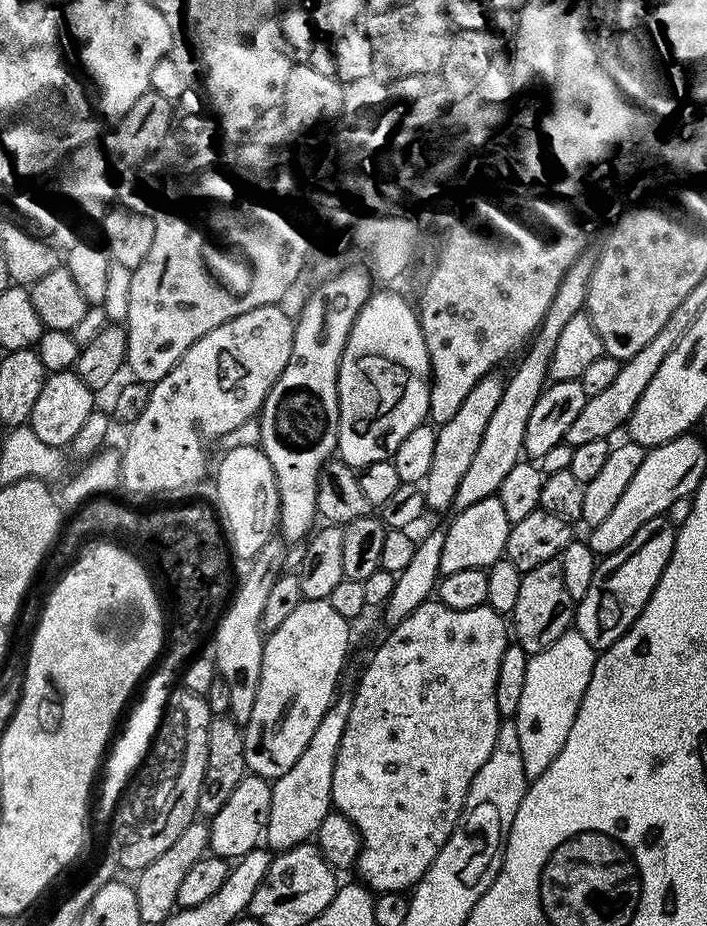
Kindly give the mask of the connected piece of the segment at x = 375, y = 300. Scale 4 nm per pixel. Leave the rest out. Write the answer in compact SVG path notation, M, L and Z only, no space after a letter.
M373 291L372 297L356 315L346 350L338 366L338 442L339 459L352 470L383 460L391 460L402 446L402 438L429 419L428 403L432 389L432 363L426 350L426 338L420 329L417 309L396 292Z

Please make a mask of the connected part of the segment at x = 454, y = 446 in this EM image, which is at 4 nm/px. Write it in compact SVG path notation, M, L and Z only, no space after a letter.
M493 374L482 378L470 394L462 401L462 406L458 406L458 411L450 422L439 425L436 428L436 441L434 442L434 462L430 462L430 474L422 482L424 497L431 511L447 513L454 502L454 494L461 485L462 478L466 475L466 470L470 467L470 462L474 459L474 454L481 445L482 434L489 425L490 418L493 417L494 410L497 409L498 402L502 399L505 386L505 377L500 374Z

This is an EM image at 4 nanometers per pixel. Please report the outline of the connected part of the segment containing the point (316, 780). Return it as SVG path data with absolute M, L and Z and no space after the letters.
M342 692L333 699L331 707L322 716L322 722L311 735L306 750L299 755L298 762L273 781L264 839L271 851L281 852L294 845L307 843L315 835L326 814L332 810L334 762L349 720L352 697L351 693Z

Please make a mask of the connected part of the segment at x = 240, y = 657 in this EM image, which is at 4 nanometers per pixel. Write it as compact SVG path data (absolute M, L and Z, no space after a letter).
M273 538L262 546L262 550L247 565L248 573L244 581L239 581L230 603L225 607L211 641L211 655L214 657L219 679L230 686L230 715L237 724L243 726L250 722L254 710L254 698L258 698L258 682L262 674L262 654L264 653L265 633L262 631L262 610L266 610L266 598L274 582L282 575L280 567L286 544L283 539Z

